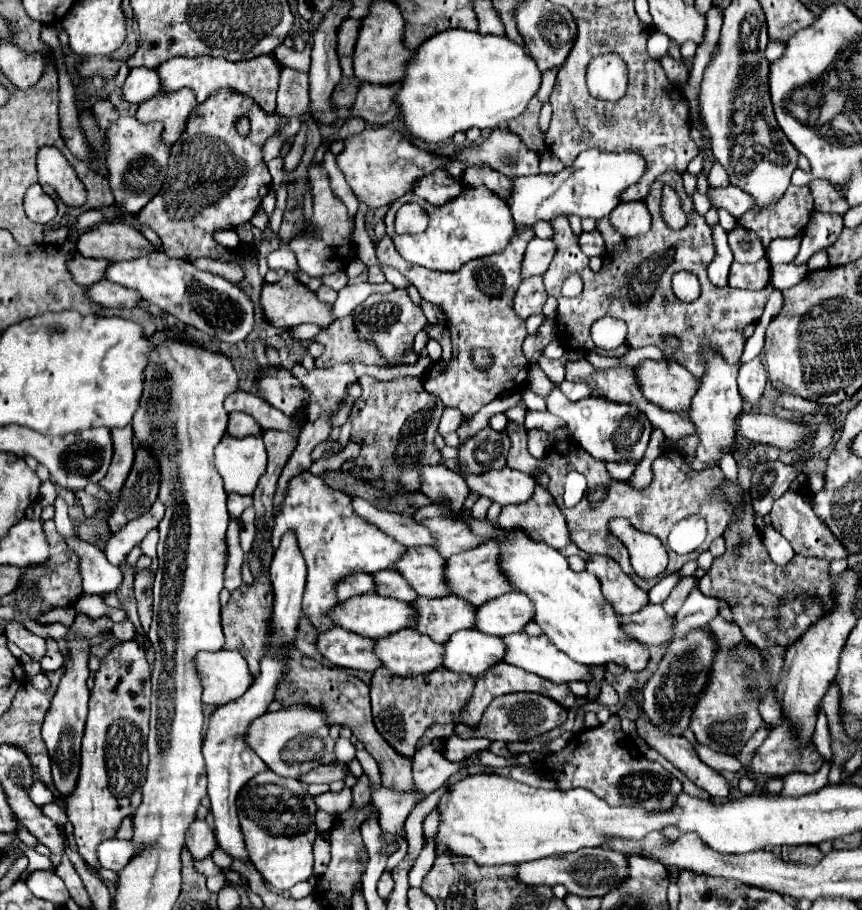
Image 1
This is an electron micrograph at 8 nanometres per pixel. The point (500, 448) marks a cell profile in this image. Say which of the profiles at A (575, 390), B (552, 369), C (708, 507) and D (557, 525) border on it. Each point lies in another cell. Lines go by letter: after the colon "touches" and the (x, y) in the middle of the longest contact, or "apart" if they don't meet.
A: apart
B: apart
C: touches (509, 446)
D: apart

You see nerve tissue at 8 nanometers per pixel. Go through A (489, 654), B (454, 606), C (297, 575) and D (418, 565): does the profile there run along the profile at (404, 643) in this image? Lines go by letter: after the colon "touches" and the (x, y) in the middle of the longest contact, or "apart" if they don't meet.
A: touches (443, 655)
B: touches (428, 635)
C: apart
D: apart

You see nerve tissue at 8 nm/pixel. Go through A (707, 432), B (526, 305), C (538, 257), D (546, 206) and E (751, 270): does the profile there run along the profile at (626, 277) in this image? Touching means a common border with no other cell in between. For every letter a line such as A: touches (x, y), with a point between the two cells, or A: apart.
A: touches (704, 358)
B: touches (544, 285)
C: touches (554, 255)
D: touches (558, 217)
E: touches (748, 289)

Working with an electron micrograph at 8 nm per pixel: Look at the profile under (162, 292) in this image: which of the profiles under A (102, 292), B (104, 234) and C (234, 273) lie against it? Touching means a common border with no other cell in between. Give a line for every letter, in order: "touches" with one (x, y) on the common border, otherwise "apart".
A: touches (126, 287)
B: touches (133, 259)
C: touches (213, 273)

